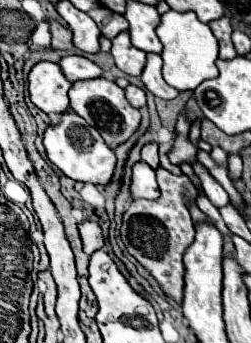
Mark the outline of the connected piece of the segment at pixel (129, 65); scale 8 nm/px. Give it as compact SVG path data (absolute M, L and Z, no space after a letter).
M122 32L112 40L112 56L116 60L116 66L128 76L140 76L146 66L146 54L138 52L130 44L128 32Z

